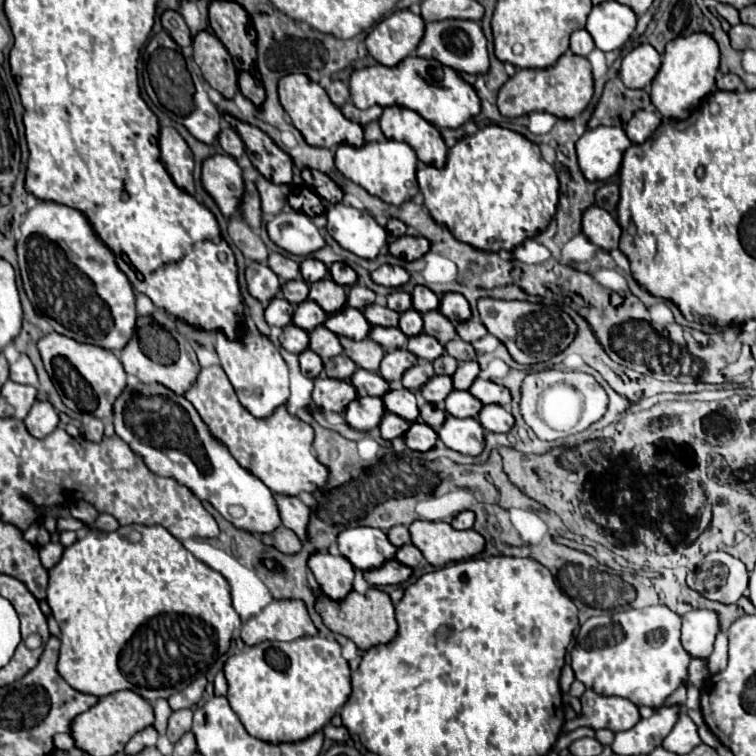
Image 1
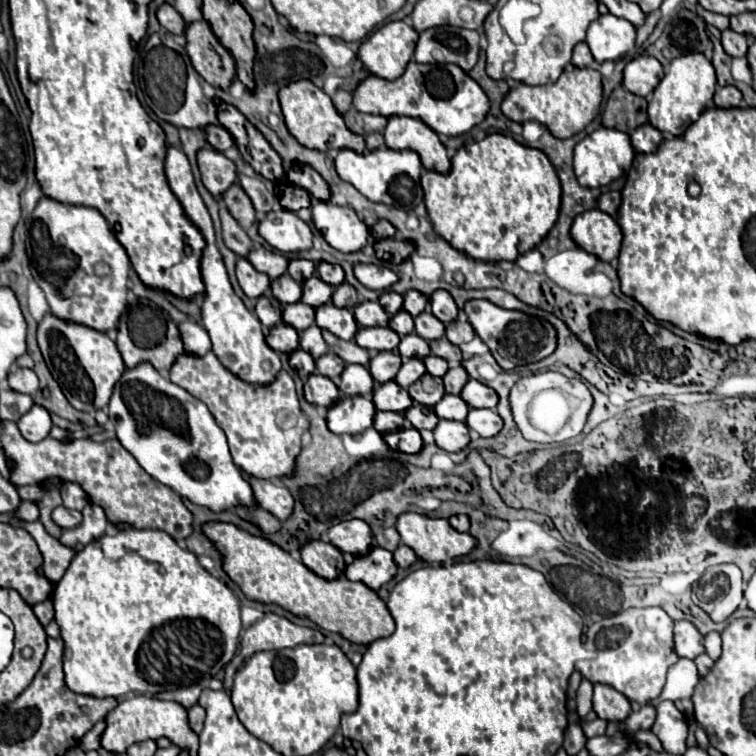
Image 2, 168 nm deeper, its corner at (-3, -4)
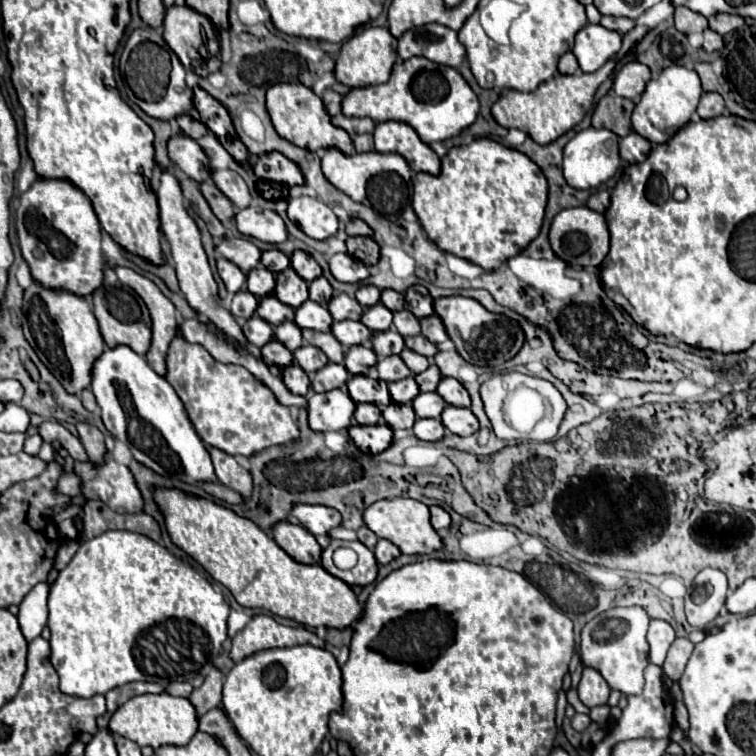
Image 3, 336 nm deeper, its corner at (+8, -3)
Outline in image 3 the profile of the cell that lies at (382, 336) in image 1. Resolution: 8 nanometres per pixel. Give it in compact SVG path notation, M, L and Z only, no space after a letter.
M333 321L331 333L345 347L369 345L369 337L371 337L371 331L365 325L361 325L359 321Z

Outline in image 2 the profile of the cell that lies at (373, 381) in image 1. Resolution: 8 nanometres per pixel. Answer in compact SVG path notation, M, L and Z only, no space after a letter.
M348 364L340 376L340 392L348 396L370 396L374 390L374 378L364 366Z

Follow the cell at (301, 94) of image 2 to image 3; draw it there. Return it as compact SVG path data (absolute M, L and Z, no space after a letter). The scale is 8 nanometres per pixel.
M301 83L273 85L267 91L267 111L271 115L271 121L273 121L277 135L295 143L297 147L303 147L303 149L309 149L309 151L335 147L345 155L353 153L353 141L351 141L349 133L345 133L343 129L339 129L331 123L331 117L327 115L323 101L309 87L305 87Z

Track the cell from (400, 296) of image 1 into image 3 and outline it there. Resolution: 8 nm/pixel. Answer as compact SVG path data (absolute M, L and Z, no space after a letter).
M363 285L363 287L357 289L355 299L357 299L363 307L371 307L371 305L379 303L379 293L381 293L381 291L379 291L375 285Z

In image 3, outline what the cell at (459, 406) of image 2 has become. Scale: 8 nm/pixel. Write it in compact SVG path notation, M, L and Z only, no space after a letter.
M419 393L413 399L413 409L417 417L439 417L445 401L437 393Z

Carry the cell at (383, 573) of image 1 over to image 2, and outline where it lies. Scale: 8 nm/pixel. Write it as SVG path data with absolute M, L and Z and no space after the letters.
M374 546L366 556L356 556L346 566L346 578L362 582L372 590L378 590L382 584L388 584L398 572L398 566L392 558L392 552Z

